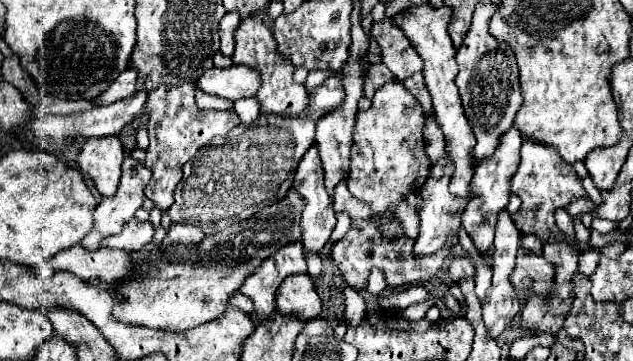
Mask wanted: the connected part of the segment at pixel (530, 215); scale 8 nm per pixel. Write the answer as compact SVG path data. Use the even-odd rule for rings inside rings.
M531 138L523 140L521 146L521 162L517 172L511 178L511 194L519 196L523 200L521 210L513 216L517 228L523 234L535 234L541 240L567 240L559 228L555 226L553 212L569 202L573 202L579 196L585 196L581 188L581 180L577 174L573 174L573 166L567 164L557 148L551 148L543 142L535 142Z

